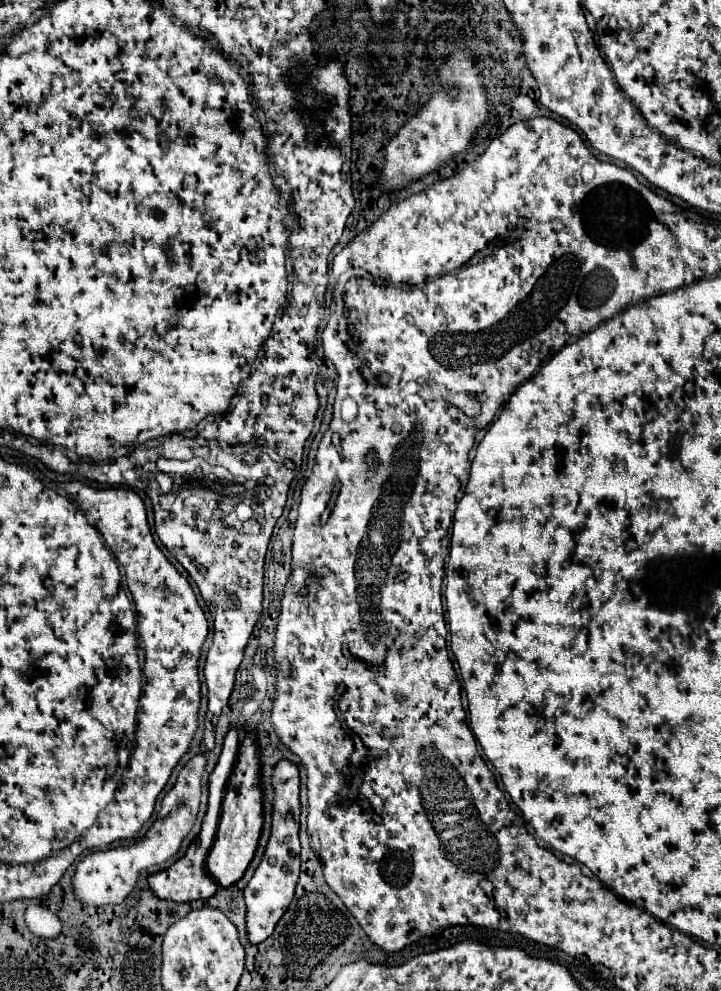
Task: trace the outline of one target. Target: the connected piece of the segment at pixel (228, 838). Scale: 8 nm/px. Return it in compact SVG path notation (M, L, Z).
M246 735L244 741L240 743L236 767L230 775L228 789L224 795L218 833L206 859L206 871L220 887L230 887L236 881L240 881L256 853L256 845L258 845L258 837L260 837L260 829L264 821L258 771L260 771L260 759L258 759L258 749L256 749L256 739L254 735Z

